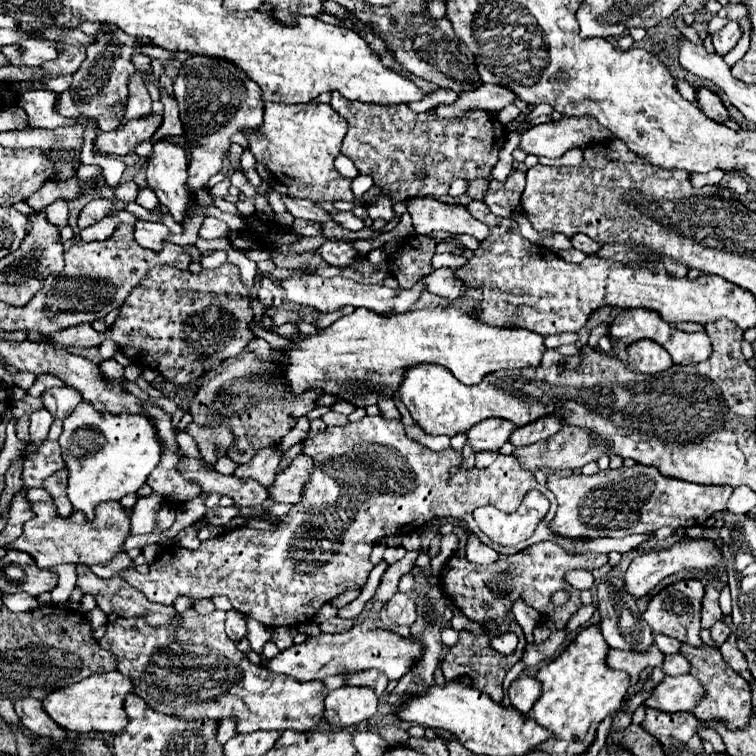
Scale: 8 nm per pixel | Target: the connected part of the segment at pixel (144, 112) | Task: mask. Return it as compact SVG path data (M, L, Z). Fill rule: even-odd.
M139 72L129 78L129 96L131 98L129 98L127 112L125 112L127 120L151 116L151 98L149 98L149 92L147 92Z

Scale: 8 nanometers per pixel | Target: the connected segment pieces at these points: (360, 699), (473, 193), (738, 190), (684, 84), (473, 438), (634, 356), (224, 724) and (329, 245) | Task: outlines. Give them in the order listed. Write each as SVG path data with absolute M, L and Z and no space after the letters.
M342 686L325 698L325 720L333 728L357 726L377 712L377 696L369 687Z
M471 180L469 188L467 188L467 194L473 200L483 200L483 196L487 194L487 182L485 180Z
M734 174L730 177L727 187L736 195L740 196L749 192L749 186L743 176Z
M675 78L675 86L677 86L677 90L681 92L681 96L683 96L685 100L695 102L695 100L693 100L693 98L695 98L695 88L693 88L687 80L683 80L683 78Z
M483 420L467 432L467 440L469 440L469 444L473 446L475 452L479 452L479 450L499 450L511 438L513 430L515 430L515 424L507 424L507 420Z
M639 340L635 344L629 344L627 354L629 354L629 368L643 374L657 374L673 364L669 352L651 340Z
M228 717L220 722L219 730L217 731L217 741L220 744L225 744L230 738L236 735L236 721L233 717Z
M325 240L317 252L327 264L333 266L351 266L357 260L357 252L349 246L349 242L337 242L337 240Z

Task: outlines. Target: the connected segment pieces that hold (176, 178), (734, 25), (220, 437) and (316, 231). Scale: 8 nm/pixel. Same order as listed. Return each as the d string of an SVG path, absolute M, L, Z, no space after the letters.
M161 140L161 142L153 144L153 154L149 156L149 164L147 164L147 186L157 192L159 202L163 202L163 206L167 206L167 210L171 212L175 222L183 224L187 212L197 202L191 188L187 188L187 154L185 154L183 146L173 144L169 140Z
M731 20L725 28L721 28L717 34L713 34L713 46L715 46L715 52L717 54L727 54L737 42L739 42L739 38L741 38L741 26L739 26L739 22L735 22L735 20Z
M191 422L187 426L187 432L195 438L195 442L199 444L201 456L209 464L215 464L221 456L227 456L231 444L235 442L235 436L229 428L203 428Z
M295 218L292 229L295 233L301 236L315 237L322 234L323 225L318 222Z

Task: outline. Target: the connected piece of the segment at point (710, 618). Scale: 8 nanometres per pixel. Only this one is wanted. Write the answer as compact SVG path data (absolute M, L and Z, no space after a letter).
M711 584L705 586L705 596L701 604L703 604L701 606L701 624L703 628L711 628L723 616L719 608L719 592Z

